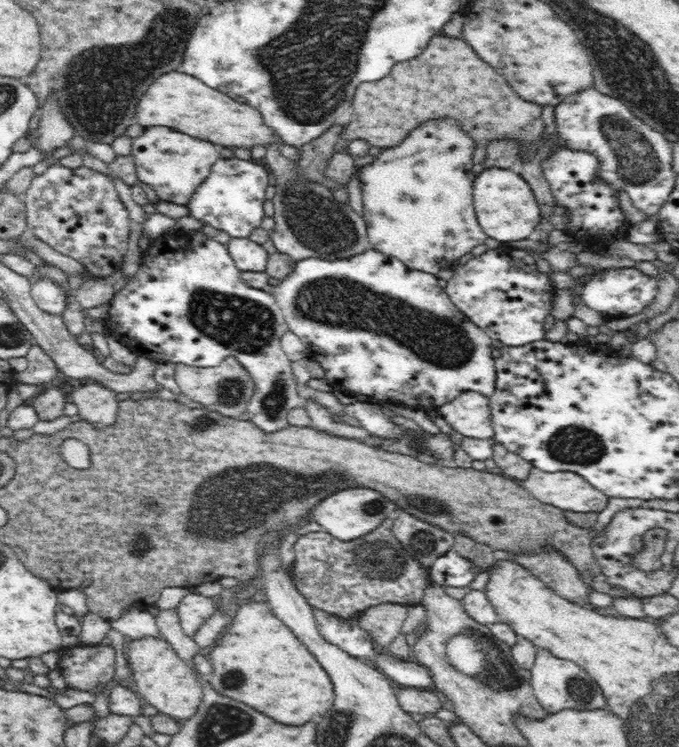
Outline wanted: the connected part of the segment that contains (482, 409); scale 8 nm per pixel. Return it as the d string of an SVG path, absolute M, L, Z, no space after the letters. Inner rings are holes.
M466 391L450 403L438 408L437 412L452 426L455 434L470 439L493 438L489 397Z

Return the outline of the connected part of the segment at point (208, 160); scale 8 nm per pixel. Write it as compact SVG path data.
M148 127L142 135L131 141L132 161L138 181L148 184L162 202L184 205L190 203L194 192L208 178L213 166L220 159L216 144L206 139L186 136L172 128Z

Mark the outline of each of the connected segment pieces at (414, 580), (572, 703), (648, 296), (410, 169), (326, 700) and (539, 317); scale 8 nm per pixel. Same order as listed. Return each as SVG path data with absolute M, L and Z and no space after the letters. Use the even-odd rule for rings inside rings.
M386 520L386 524L382 524L369 535L348 542L337 540L323 530L298 536L298 541L293 546L296 558L289 573L311 608L325 609L326 612L354 617L360 616L370 606L388 602L402 605L420 604L424 599L426 588L432 583L430 570L422 566L421 562L418 562L417 558L414 558L413 554L410 554L408 549L398 541L393 532L394 522L395 520Z
M539 649L535 653L534 664L530 668L530 686L534 696L547 713L556 714L560 710L596 710L606 708L606 700L600 692L601 688L594 679L575 662L554 656L549 649Z
M635 267L602 269L583 284L581 301L606 318L632 316L644 310L644 306L655 299L657 288L657 279L641 273Z
M442 118L418 126L400 146L384 150L378 160L370 164L370 168L364 166L360 170L360 182L364 190L363 217L371 248L398 259L409 269L438 274L444 268L450 269L454 260L468 254L472 248L484 244L486 234L478 226L470 192L476 176L472 172L474 148L474 140L470 140L470 136L460 130L458 122ZM418 176L422 176L422 184L410 184L410 180L418 180Z
M265 599L240 606L230 621L232 626L210 650L212 673L207 677L215 691L288 726L304 724L332 708L334 688L328 674L290 628L272 613Z
M488 250L471 258L456 270L446 286L448 297L462 308L466 318L474 320L480 328L494 326L495 339L506 346L522 346L545 338L543 322L551 314L554 290L547 275L521 250L516 250L516 254Z

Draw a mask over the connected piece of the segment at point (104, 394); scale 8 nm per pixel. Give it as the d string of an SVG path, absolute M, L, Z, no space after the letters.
M80 382L80 387L71 392L77 405L77 419L88 421L95 429L109 427L115 423L119 408L116 392L96 382Z

